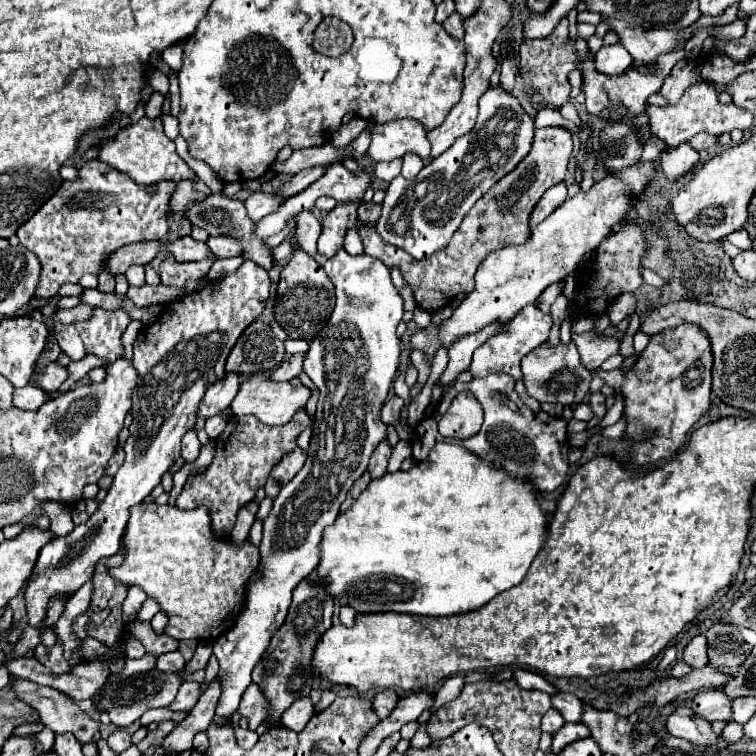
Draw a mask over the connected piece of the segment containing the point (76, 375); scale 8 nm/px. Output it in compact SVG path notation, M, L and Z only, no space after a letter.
M85 355L81 361L77 363L69 363L67 365L67 371L69 371L69 377L67 377L67 383L63 383L59 387L61 393L69 391L77 381L81 381L83 377L87 377L87 373L93 369L93 367L105 367L105 363L101 363L101 359L93 359L91 355Z

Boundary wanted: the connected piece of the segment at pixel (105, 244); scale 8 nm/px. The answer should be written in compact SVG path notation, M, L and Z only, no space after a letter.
M93 159L87 161L81 169L77 179L73 181L63 181L61 187L55 191L55 195L27 221L23 227L17 229L17 237L23 247L33 251L43 265L41 281L35 291L37 297L53 297L57 295L57 289L63 283L77 283L83 273L101 273L103 259L127 245L127 243L137 243L137 241L151 241L151 239L161 239L167 233L167 213L169 213L169 201L171 195L175 193L179 183L173 181L159 181L157 193L149 195L143 185L137 185L129 175Z

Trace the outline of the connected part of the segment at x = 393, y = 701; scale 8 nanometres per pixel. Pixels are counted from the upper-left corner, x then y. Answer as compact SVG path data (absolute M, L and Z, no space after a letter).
M379 691L373 699L373 713L383 719L385 715L389 715L389 711L393 711L393 707L397 705L399 693L397 691Z

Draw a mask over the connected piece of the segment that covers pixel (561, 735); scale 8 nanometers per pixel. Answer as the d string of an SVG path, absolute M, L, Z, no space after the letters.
M565 723L565 725L561 727L561 731L557 731L557 735L553 735L553 745L551 745L551 749L553 749L555 755L559 755L569 743L579 741L579 739L585 739L585 737L589 737L589 735L591 735L591 733L589 733L589 729L587 729L583 723Z

